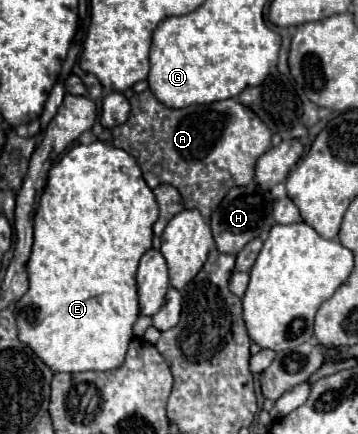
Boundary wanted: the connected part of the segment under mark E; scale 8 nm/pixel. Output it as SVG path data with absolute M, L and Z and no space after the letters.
M94 141L88 145L74 145L50 171L48 171L48 183L40 197L40 205L36 209L34 217L34 245L32 255L28 261L28 281L30 287L26 295L16 305L16 317L18 317L18 329L20 329L20 341L26 343L54 373L66 371L66 373L78 373L78 371L110 371L122 365L126 357L128 343L132 339L132 325L138 319L138 297L136 297L136 269L140 257L152 247L152 225L158 219L158 203L146 181L142 179L142 171L132 155L128 155L124 149L118 149L114 145L108 145L104 141Z

